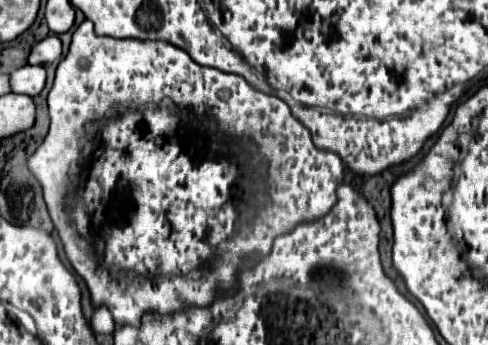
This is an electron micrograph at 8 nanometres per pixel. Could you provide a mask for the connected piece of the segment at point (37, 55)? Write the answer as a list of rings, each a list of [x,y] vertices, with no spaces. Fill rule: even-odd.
[[[53,34],[33,46],[33,50],[29,54],[29,64],[47,66],[47,64],[55,62],[59,56],[61,56],[61,40]]]

